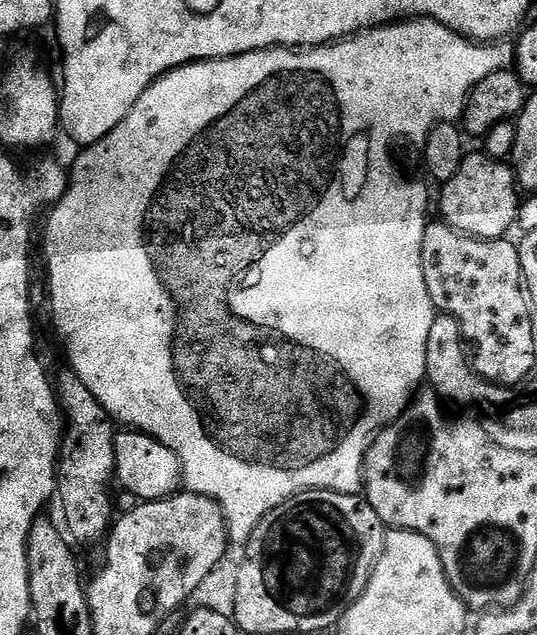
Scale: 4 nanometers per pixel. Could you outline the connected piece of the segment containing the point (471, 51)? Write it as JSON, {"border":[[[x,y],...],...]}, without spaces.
{"border":[[[416,17],[416,18],[413,18],[413,19],[411,19],[411,20],[408,20],[408,21],[395,21],[395,22],[393,22],[393,23],[391,23],[391,24],[389,24],[389,25],[379,25],[379,26],[378,26],[378,28],[376,28],[376,29],[363,29],[363,30],[362,30],[362,32],[360,32],[360,33],[356,33],[356,34],[354,34],[354,36],[353,36],[353,37],[343,37],[343,38],[342,38],[342,40],[341,40],[341,41],[335,41],[335,42],[333,42],[333,43],[331,43],[331,44],[328,44],[328,45],[319,45],[319,46],[317,46],[317,47],[306,47],[306,48],[303,48],[303,49],[302,49],[302,50],[301,50],[301,51],[299,51],[299,50],[296,50],[296,49],[284,49],[284,48],[281,48],[281,47],[279,47],[279,48],[277,48],[277,49],[257,49],[257,50],[256,50],[256,51],[252,51],[252,52],[251,52],[251,53],[241,53],[241,55],[240,55],[240,56],[239,56],[239,57],[225,57],[225,58],[224,58],[224,59],[220,59],[220,60],[219,60],[219,61],[195,61],[195,62],[194,62],[194,64],[192,64],[192,65],[182,65],[182,66],[180,66],[180,68],[178,68],[178,69],[171,69],[171,70],[170,70],[170,72],[168,72],[168,73],[165,73],[165,75],[164,75],[164,76],[163,76],[163,77],[160,77],[160,78],[158,78],[158,80],[156,80],[156,81],[154,81],[154,82],[153,82],[153,83],[152,83],[152,84],[151,84],[151,85],[150,85],[150,86],[149,86],[149,87],[147,87],[147,89],[146,89],[146,90],[145,90],[145,91],[144,91],[144,95],[140,95],[140,99],[136,99],[136,103],[135,103],[135,104],[134,104],[134,106],[133,106],[133,107],[132,107],[132,111],[128,111],[128,115],[127,115],[127,116],[126,116],[126,117],[125,117],[125,118],[124,118],[124,119],[123,119],[123,120],[122,120],[122,122],[120,122],[120,124],[118,124],[118,125],[117,125],[117,127],[116,127],[116,128],[115,128],[115,129],[113,129],[113,131],[111,131],[111,133],[110,133],[110,134],[108,134],[108,135],[107,135],[107,137],[106,137],[106,138],[104,138],[104,139],[103,139],[103,141],[98,141],[98,142],[96,142],[96,144],[94,144],[94,145],[91,145],[91,146],[89,146],[89,147],[86,147],[86,148],[83,148],[83,149],[82,149],[82,150],[81,150],[81,152],[79,152],[79,153],[82,153],[82,154],[80,154],[80,155],[79,155],[79,157],[78,157],[78,162],[76,162],[76,163],[75,163],[75,165],[74,165],[74,173],[73,173],[73,169],[72,169],[72,172],[71,172],[71,173],[70,173],[70,174],[69,174],[69,177],[68,177],[68,184],[67,184],[67,187],[66,187],[66,193],[65,193],[65,195],[63,195],[63,196],[62,196],[62,197],[61,197],[61,199],[60,199],[60,200],[58,200],[58,203],[57,203],[57,205],[55,205],[55,206],[53,206],[53,208],[51,208],[51,209],[50,209],[50,210],[49,210],[49,213],[48,213],[48,216],[50,216],[50,218],[48,218],[48,219],[47,219],[47,221],[46,221],[46,234],[44,234],[44,235],[43,235],[43,237],[42,237],[42,253],[43,253],[43,255],[44,255],[44,256],[46,256],[46,277],[47,277],[47,279],[48,279],[48,280],[50,280],[50,309],[51,309],[51,311],[52,311],[52,312],[54,312],[54,325],[55,325],[55,327],[56,327],[56,328],[58,328],[58,333],[59,333],[59,335],[60,335],[60,336],[62,336],[62,337],[63,337],[63,339],[64,339],[64,340],[66,340],[66,357],[67,357],[67,359],[68,359],[68,360],[70,360],[70,365],[69,365],[69,368],[70,368],[70,369],[71,369],[71,370],[72,370],[72,371],[73,371],[73,373],[75,373],[75,375],[76,375],[76,376],[77,376],[77,377],[78,377],[78,378],[79,378],[79,379],[80,379],[80,380],[81,380],[81,381],[82,381],[82,382],[83,382],[83,383],[84,383],[84,387],[88,387],[88,391],[92,391],[92,395],[96,395],[96,399],[97,399],[97,400],[98,400],[98,402],[100,402],[100,403],[101,403],[101,405],[103,405],[103,407],[104,407],[104,408],[106,408],[106,412],[107,412],[107,413],[109,413],[109,414],[110,414],[110,416],[111,416],[111,418],[113,418],[113,420],[114,420],[114,421],[115,421],[115,422],[117,422],[117,424],[118,424],[118,425],[119,425],[119,426],[122,426],[122,427],[133,427],[133,428],[134,428],[134,429],[135,429],[135,430],[137,430],[137,432],[140,432],[140,433],[146,433],[146,434],[148,434],[148,435],[149,435],[149,437],[155,437],[155,439],[156,439],[156,440],[158,440],[158,441],[159,441],[159,442],[160,442],[160,443],[164,443],[164,444],[165,444],[165,445],[166,445],[166,446],[168,446],[168,448],[170,448],[170,449],[171,449],[171,450],[172,450],[172,452],[174,452],[174,454],[176,454],[176,456],[177,456],[177,457],[178,457],[178,461],[179,461],[179,462],[180,462],[180,464],[182,464],[182,480],[183,480],[183,482],[184,482],[184,485],[185,485],[185,488],[186,488],[186,489],[187,489],[187,490],[189,490],[189,492],[192,492],[192,493],[199,493],[199,494],[200,494],[200,495],[204,495],[204,496],[205,496],[205,497],[213,497],[213,499],[214,499],[214,501],[215,501],[215,502],[216,502],[216,504],[218,504],[218,506],[220,506],[220,508],[221,508],[221,509],[222,509],[222,514],[224,514],[224,515],[225,515],[225,517],[226,517],[226,531],[227,531],[227,534],[228,534],[228,537],[229,537],[229,540],[230,540],[230,541],[231,541],[231,542],[233,542],[233,544],[234,544],[234,541],[235,541],[235,543],[236,543],[236,544],[238,544],[238,547],[242,547],[242,546],[245,546],[245,544],[246,544],[246,542],[247,542],[247,541],[249,541],[249,539],[250,539],[250,536],[251,536],[251,535],[252,535],[252,531],[253,531],[253,530],[254,530],[254,528],[256,528],[256,527],[257,527],[257,526],[258,526],[258,524],[259,524],[259,523],[260,523],[260,519],[264,519],[264,515],[268,515],[268,511],[272,511],[272,510],[273,510],[273,509],[275,509],[275,508],[276,508],[276,507],[280,507],[280,503],[284,503],[284,502],[285,502],[285,501],[286,501],[286,500],[288,500],[288,498],[290,498],[290,497],[295,497],[295,496],[296,496],[296,495],[297,495],[297,494],[298,494],[298,493],[303,493],[303,492],[304,492],[304,491],[308,491],[308,490],[309,490],[309,489],[327,489],[327,490],[328,490],[328,491],[336,491],[336,492],[337,492],[337,493],[352,493],[352,494],[355,494],[355,495],[358,495],[358,494],[361,494],[361,493],[362,493],[362,492],[363,492],[363,489],[364,489],[364,466],[365,466],[365,463],[366,463],[366,453],[367,453],[367,451],[368,451],[368,450],[369,450],[369,449],[370,449],[370,444],[372,444],[372,442],[374,442],[374,439],[375,439],[375,437],[377,437],[377,435],[378,435],[378,433],[379,433],[379,432],[380,432],[380,431],[381,431],[381,429],[382,429],[382,428],[383,428],[383,427],[385,427],[385,426],[386,426],[386,425],[391,425],[391,423],[393,423],[393,421],[394,421],[394,420],[395,420],[395,419],[397,419],[397,417],[399,417],[399,416],[400,416],[400,414],[402,414],[402,412],[404,412],[404,410],[406,410],[406,409],[407,409],[407,407],[409,407],[409,405],[410,405],[410,402],[411,402],[411,401],[413,401],[413,400],[414,400],[414,398],[415,398],[415,396],[416,396],[416,394],[417,394],[417,393],[418,393],[418,392],[419,392],[419,390],[421,390],[421,389],[422,389],[422,388],[423,388],[423,385],[424,385],[424,382],[425,382],[425,381],[426,381],[426,352],[427,352],[427,351],[428,351],[428,334],[429,334],[429,333],[431,333],[431,332],[432,332],[432,323],[433,323],[433,322],[434,322],[434,319],[435,319],[435,316],[436,316],[436,310],[435,310],[435,307],[434,307],[434,304],[433,304],[433,303],[432,303],[432,295],[428,295],[428,287],[427,287],[427,285],[425,285],[425,284],[424,284],[424,263],[423,263],[423,262],[422,262],[422,248],[423,248],[423,247],[424,247],[424,231],[425,231],[425,230],[426,230],[426,227],[427,227],[427,224],[428,224],[428,216],[427,216],[427,217],[426,217],[426,208],[428,208],[428,207],[429,207],[429,205],[430,205],[430,208],[431,208],[431,205],[432,205],[432,197],[431,197],[431,201],[430,201],[430,193],[429,193],[429,191],[428,191],[428,190],[426,190],[426,189],[425,189],[425,187],[424,187],[424,186],[422,186],[422,185],[421,185],[421,183],[420,183],[420,182],[418,182],[418,181],[409,181],[409,179],[408,179],[408,178],[406,178],[406,177],[401,177],[401,175],[400,175],[400,174],[398,174],[398,169],[397,169],[397,167],[396,167],[396,166],[394,166],[394,157],[393,157],[393,155],[392,155],[392,154],[390,154],[390,152],[392,152],[392,151],[393,151],[393,149],[394,149],[394,144],[396,144],[396,143],[397,143],[397,141],[418,141],[418,143],[422,143],[422,142],[425,142],[425,140],[426,140],[426,137],[427,137],[427,135],[429,135],[429,133],[431,133],[431,132],[432,132],[432,131],[433,131],[433,129],[434,129],[434,128],[436,128],[436,126],[438,126],[438,125],[441,125],[441,124],[443,124],[443,123],[458,123],[458,122],[461,122],[461,119],[462,119],[462,115],[463,115],[463,113],[465,113],[465,111],[466,111],[466,101],[467,101],[467,99],[469,99],[469,98],[470,98],[470,90],[471,90],[471,89],[474,89],[474,88],[475,88],[475,87],[476,87],[476,83],[480,83],[480,79],[488,79],[488,75],[492,75],[492,74],[493,74],[493,73],[495,73],[495,72],[496,72],[496,71],[500,71],[500,70],[501,70],[501,69],[509,69],[509,68],[511,68],[511,66],[513,66],[513,65],[514,65],[514,64],[515,64],[515,61],[516,61],[516,49],[515,49],[515,46],[514,46],[514,45],[513,45],[513,44],[510,44],[510,45],[506,45],[506,44],[510,44],[510,43],[479,43],[479,42],[477,42],[477,41],[471,41],[471,40],[470,40],[470,38],[469,38],[469,37],[462,37],[462,36],[461,36],[461,35],[459,35],[459,33],[458,33],[458,32],[457,32],[457,31],[456,31],[456,30],[455,30],[455,29],[449,29],[449,28],[448,28],[448,27],[444,27],[444,26],[443,26],[443,25],[442,25],[442,24],[441,24],[441,23],[439,23],[439,22],[438,22],[438,21],[434,21],[434,20],[432,20],[432,19],[431,19],[431,17]]]}

